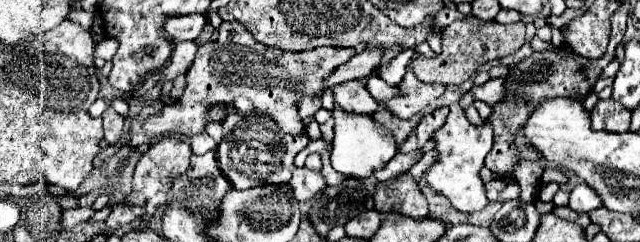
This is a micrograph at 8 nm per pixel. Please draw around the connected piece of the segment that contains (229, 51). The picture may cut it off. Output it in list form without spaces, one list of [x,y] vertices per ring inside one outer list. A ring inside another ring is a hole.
[[[222,22],[218,30],[214,30],[212,38],[198,48],[196,58],[192,62],[192,66],[186,72],[186,90],[184,94],[174,102],[164,106],[160,112],[152,114],[146,118],[142,132],[154,140],[154,138],[166,138],[166,136],[194,136],[200,134],[204,130],[204,112],[210,104],[230,104],[234,96],[246,96],[252,100],[254,104],[254,112],[258,114],[268,114],[284,132],[288,134],[302,134],[296,130],[302,130],[304,124],[302,122],[290,122],[290,108],[298,106],[298,98],[302,94],[308,96],[322,96],[324,94],[324,86],[322,82],[330,76],[330,72],[334,72],[338,66],[342,66],[344,62],[348,62],[352,56],[356,54],[354,48],[334,48],[334,46],[322,46],[322,48],[314,48],[308,52],[284,52],[280,48],[270,48],[264,46],[260,42],[254,40],[254,36],[238,22]]]

